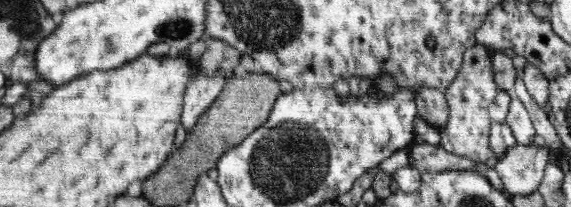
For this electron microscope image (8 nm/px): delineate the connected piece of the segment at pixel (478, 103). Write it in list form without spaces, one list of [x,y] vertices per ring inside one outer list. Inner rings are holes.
[[[477,43],[469,47],[464,52],[458,73],[443,91],[448,102],[449,118],[444,127],[438,128],[439,145],[448,153],[467,157],[473,162],[486,163],[487,159],[493,155],[489,143],[492,125],[489,105],[494,101],[499,90],[494,81],[492,58],[486,46]]]

